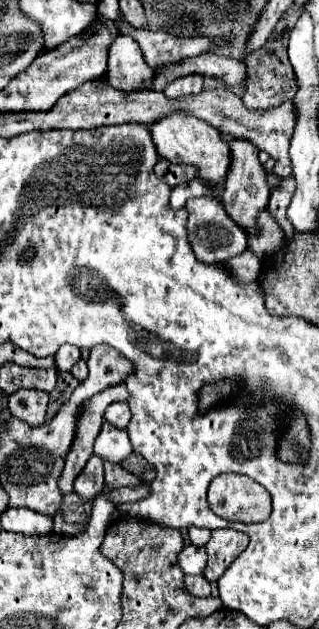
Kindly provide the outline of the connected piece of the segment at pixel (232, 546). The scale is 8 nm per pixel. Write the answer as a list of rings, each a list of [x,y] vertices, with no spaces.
[[[217,529],[211,535],[211,541],[205,545],[207,555],[209,555],[209,563],[205,569],[205,577],[209,581],[217,581],[221,577],[221,573],[225,573],[225,569],[233,563],[235,557],[239,557],[249,545],[249,537],[245,533],[239,533],[235,529]]]

